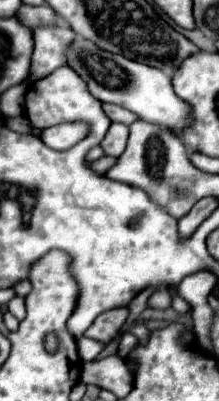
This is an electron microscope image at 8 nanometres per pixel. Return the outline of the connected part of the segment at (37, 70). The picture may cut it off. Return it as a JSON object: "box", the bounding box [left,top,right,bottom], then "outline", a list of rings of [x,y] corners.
{"box":[24,26,74,84],"outline":[[[44,26],[34,28],[34,54],[32,54],[32,66],[30,74],[26,76],[24,84],[32,84],[34,80],[40,80],[48,76],[54,68],[64,66],[66,52],[70,44],[74,42],[74,32],[68,26]]]}

